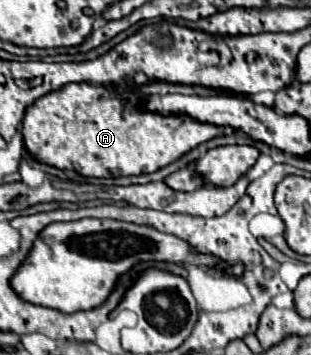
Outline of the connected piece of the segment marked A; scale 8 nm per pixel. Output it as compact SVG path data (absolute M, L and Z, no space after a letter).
M67 83L65 87L43 95L27 109L21 131L25 147L37 161L59 169L69 169L81 175L85 173L85 167L89 171L97 165L105 169L119 169L121 175L141 175L163 169L165 165L177 161L181 155L189 153L197 145L225 131L225 127L197 123L195 119L189 119L189 115L149 115L149 111L141 111L141 99L145 97L139 93L139 89L129 89L127 101L127 91L109 91L105 85L95 83Z

